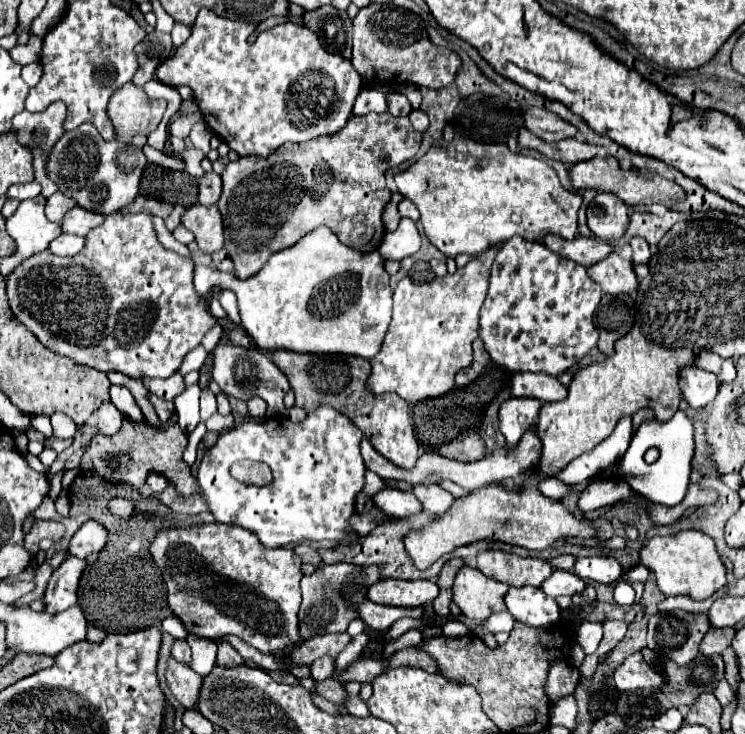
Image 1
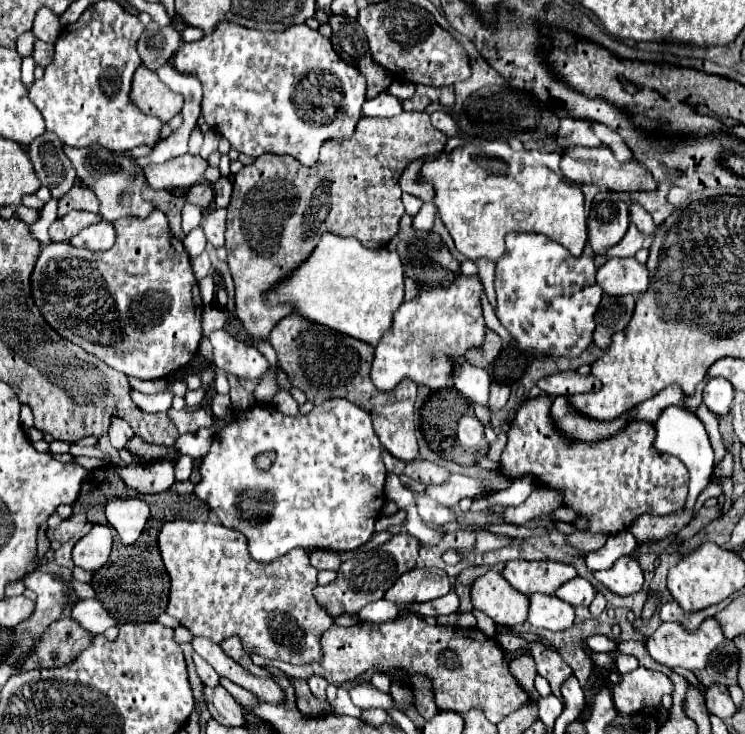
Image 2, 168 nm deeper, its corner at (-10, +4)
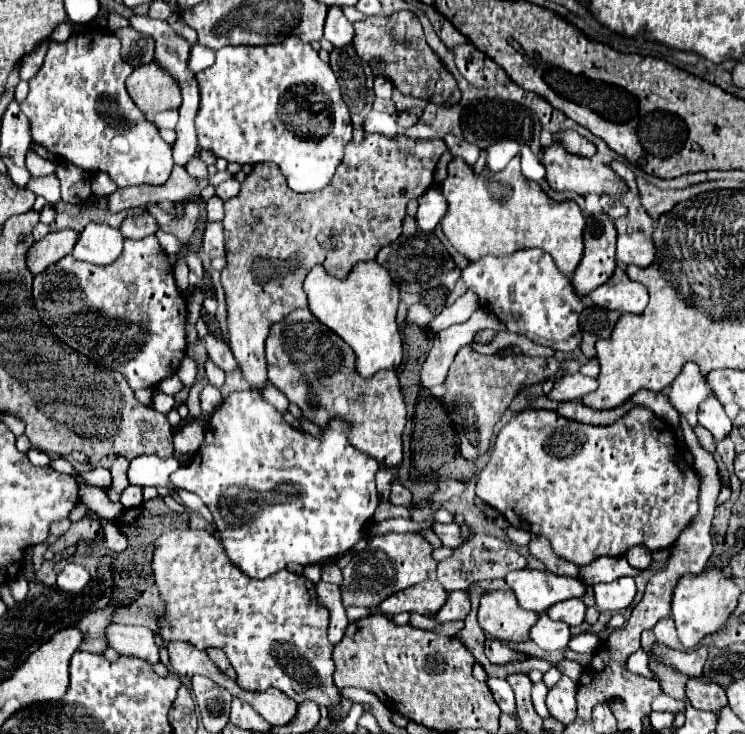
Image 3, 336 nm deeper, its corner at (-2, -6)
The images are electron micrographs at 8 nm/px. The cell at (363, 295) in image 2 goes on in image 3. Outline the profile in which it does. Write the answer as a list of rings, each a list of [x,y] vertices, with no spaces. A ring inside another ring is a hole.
[[[376,261],[358,263],[348,279],[336,279],[316,265],[306,281],[308,307],[320,323],[340,335],[356,355],[356,373],[372,377],[380,369],[398,369],[402,363],[402,337],[396,321],[400,291],[392,283],[388,271]]]

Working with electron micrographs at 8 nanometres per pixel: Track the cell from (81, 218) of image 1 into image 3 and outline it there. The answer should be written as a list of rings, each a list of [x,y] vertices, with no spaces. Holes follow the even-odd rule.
[[[72,229],[48,233],[44,239],[36,241],[26,253],[28,269],[32,271],[32,275],[38,275],[38,271],[44,271],[48,265],[70,255],[76,241],[78,241],[78,233]]]

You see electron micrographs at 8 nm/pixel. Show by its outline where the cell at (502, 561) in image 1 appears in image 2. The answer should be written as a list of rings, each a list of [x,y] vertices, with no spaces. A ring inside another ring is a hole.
[[[508,561],[502,569],[506,581],[524,595],[554,593],[562,583],[576,577],[576,569],[558,561]]]

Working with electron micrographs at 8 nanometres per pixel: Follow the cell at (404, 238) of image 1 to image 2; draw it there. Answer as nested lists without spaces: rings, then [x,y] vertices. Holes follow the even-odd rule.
[[[424,203],[424,207],[420,209],[420,215],[414,217],[412,227],[416,231],[430,231],[434,225],[434,217],[436,217],[436,207],[432,203]]]

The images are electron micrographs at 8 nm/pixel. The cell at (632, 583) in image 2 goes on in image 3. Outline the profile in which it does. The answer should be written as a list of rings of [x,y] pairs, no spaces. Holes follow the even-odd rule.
[[[620,577],[612,583],[598,583],[594,587],[594,599],[598,609],[620,611],[632,605],[636,595],[636,585],[632,577]]]

